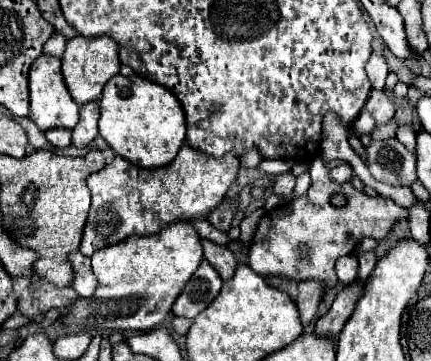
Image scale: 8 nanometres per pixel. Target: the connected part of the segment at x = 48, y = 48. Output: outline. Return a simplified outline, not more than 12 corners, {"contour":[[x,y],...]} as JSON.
{"contour":[[53,33],[43,47],[45,55],[61,57],[65,51],[65,37]]}

